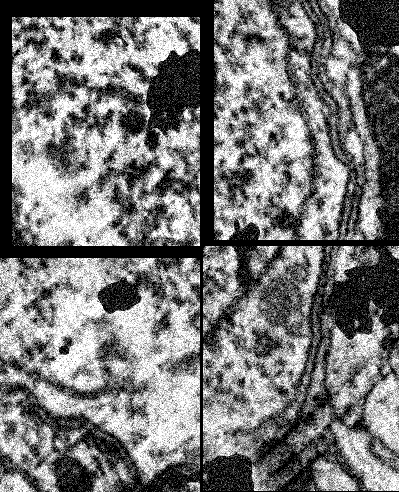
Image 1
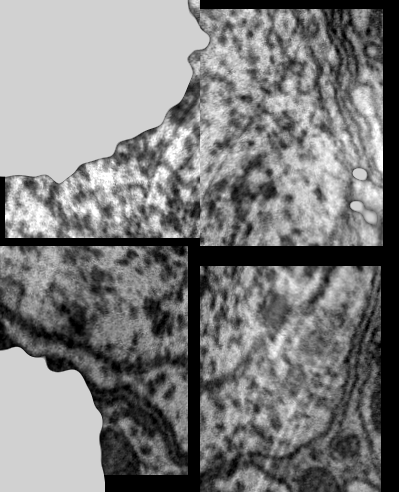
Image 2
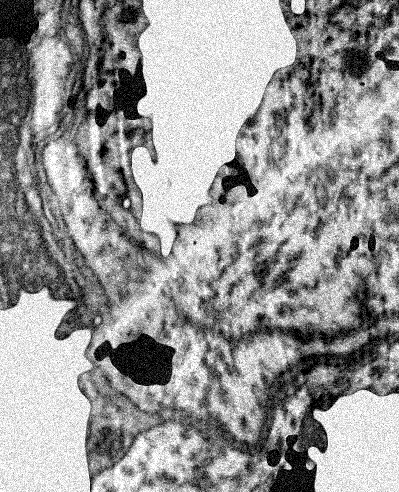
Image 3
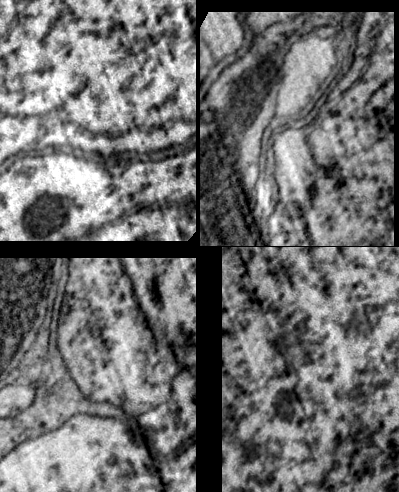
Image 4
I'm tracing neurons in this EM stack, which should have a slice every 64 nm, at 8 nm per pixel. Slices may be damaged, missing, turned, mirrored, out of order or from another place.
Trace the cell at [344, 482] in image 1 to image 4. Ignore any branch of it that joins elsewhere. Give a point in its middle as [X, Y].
[11, 400]

